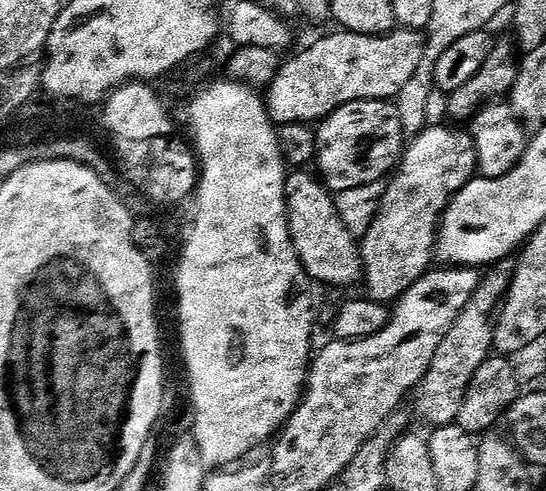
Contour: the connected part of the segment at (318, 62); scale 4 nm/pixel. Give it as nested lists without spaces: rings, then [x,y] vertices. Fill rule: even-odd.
[[[342,29],[336,30],[336,35],[327,35],[324,39],[316,41],[312,47],[304,49],[300,55],[292,54],[291,60],[284,62],[279,68],[276,77],[272,80],[270,86],[265,91],[265,102],[267,104],[267,112],[271,114],[271,122],[276,125],[284,123],[310,123],[312,125],[318,124],[320,121],[332,115],[341,105],[349,105],[353,101],[365,101],[366,99],[385,99],[388,101],[394,100],[401,93],[401,89],[405,89],[405,85],[409,85],[409,81],[413,81],[413,77],[417,73],[417,69],[423,60],[423,48],[425,46],[425,39],[420,32],[408,31],[406,29],[396,29],[387,35],[358,35],[352,31],[344,31]]]

